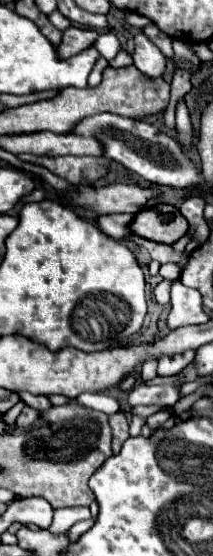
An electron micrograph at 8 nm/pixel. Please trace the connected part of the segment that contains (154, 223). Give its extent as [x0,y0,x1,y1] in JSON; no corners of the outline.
[128,203,188,243]

